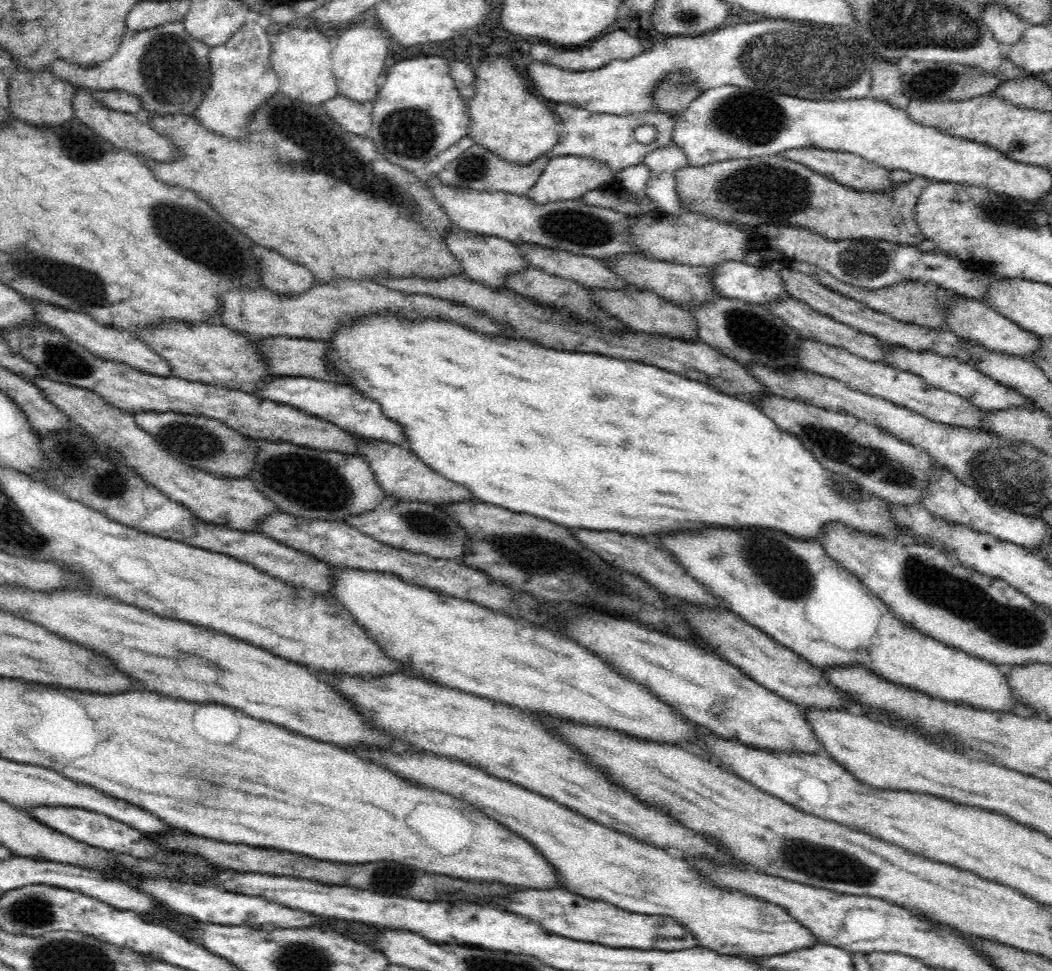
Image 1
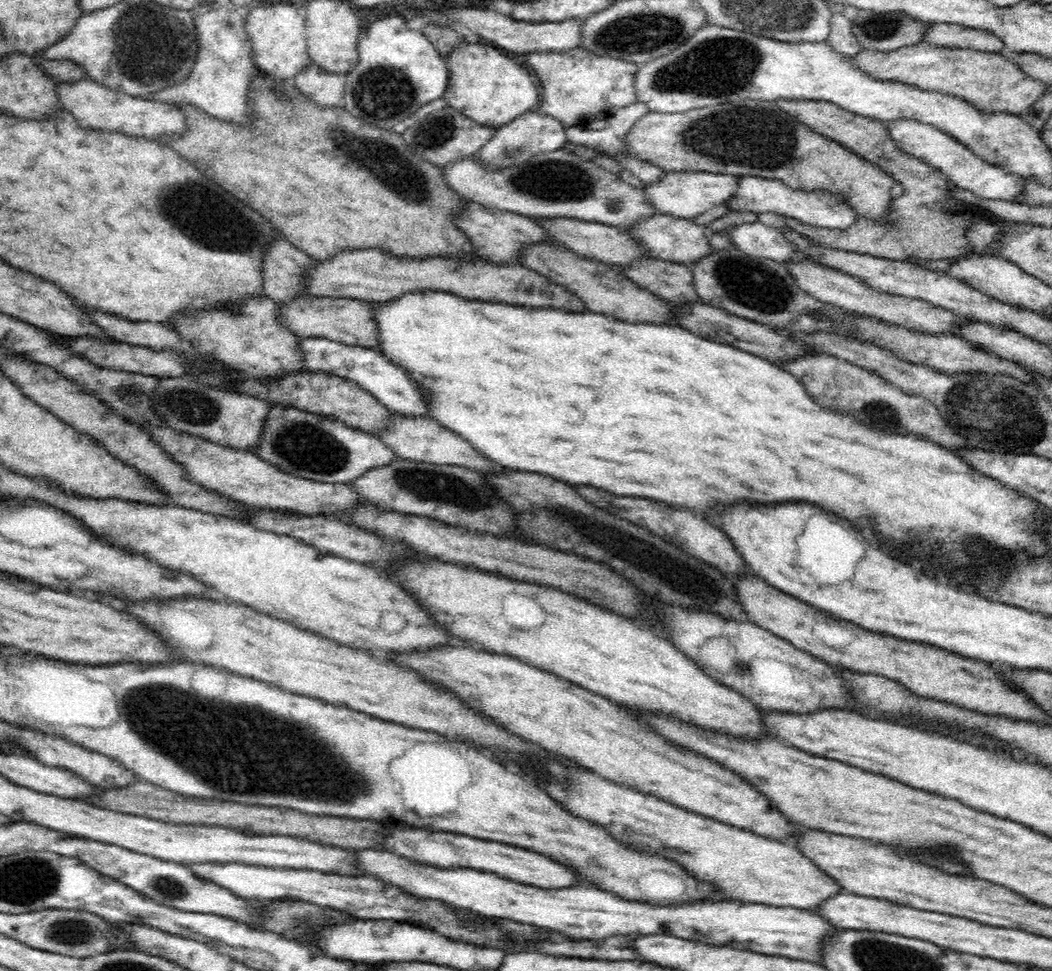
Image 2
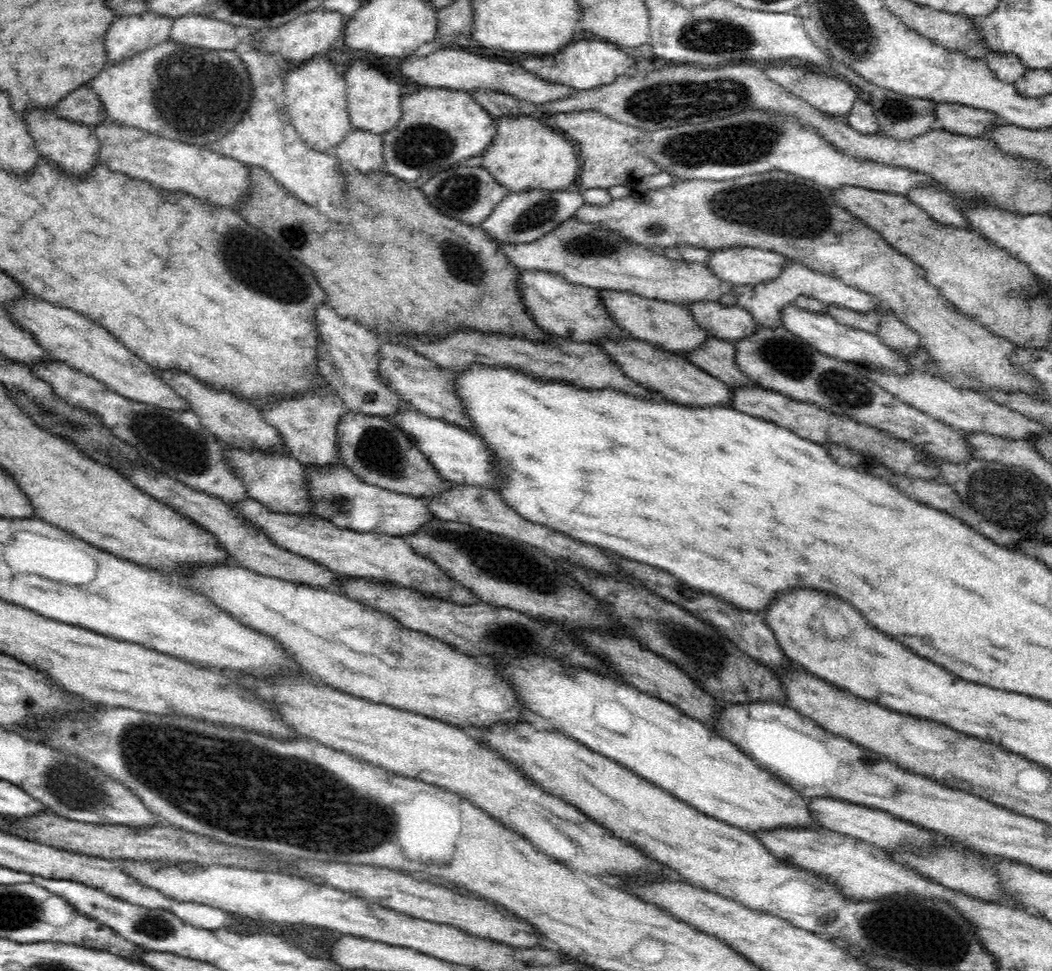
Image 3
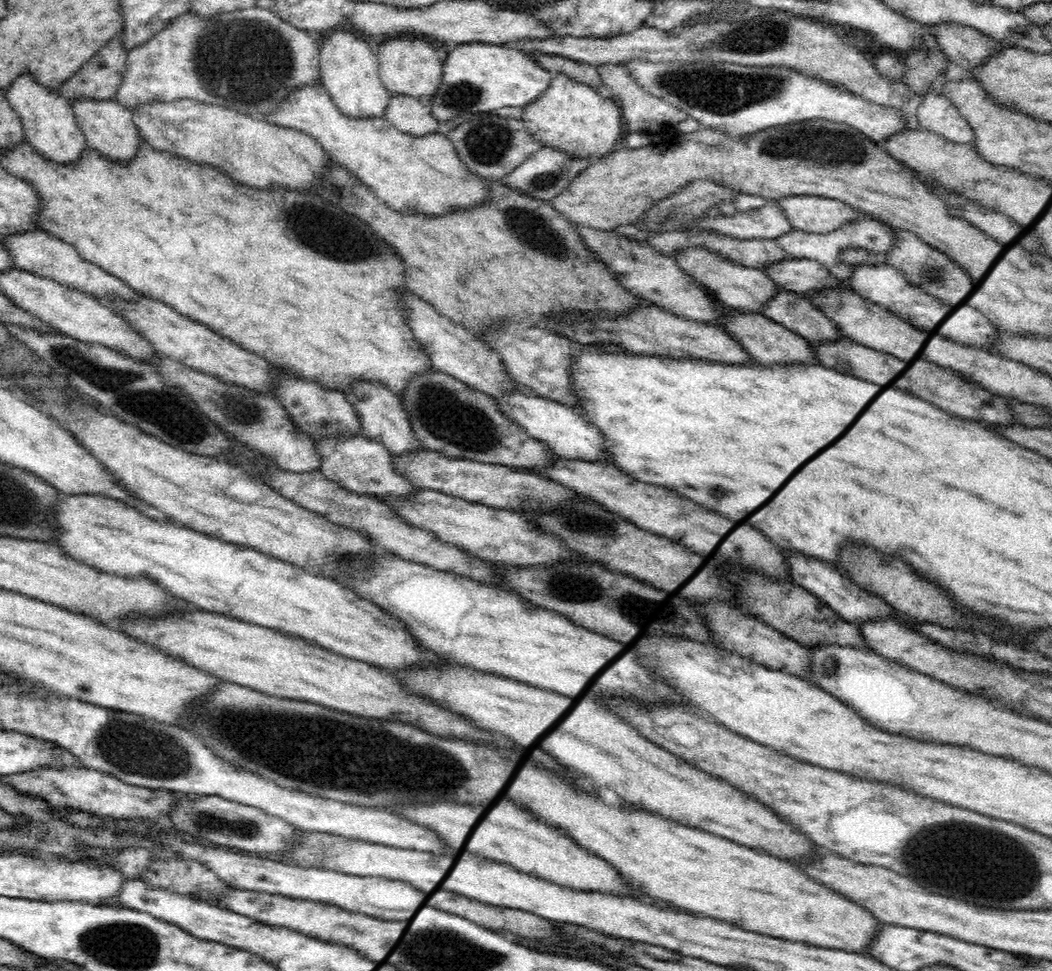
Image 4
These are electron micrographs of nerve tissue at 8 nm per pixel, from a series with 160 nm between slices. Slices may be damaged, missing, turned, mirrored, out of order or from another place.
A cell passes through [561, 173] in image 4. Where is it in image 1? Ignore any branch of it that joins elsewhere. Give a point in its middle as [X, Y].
[564, 179]

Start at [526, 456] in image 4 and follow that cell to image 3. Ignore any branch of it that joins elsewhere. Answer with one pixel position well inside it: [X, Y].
[379, 453]

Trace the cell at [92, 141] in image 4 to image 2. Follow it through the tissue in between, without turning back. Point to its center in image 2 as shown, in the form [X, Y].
[16, 84]

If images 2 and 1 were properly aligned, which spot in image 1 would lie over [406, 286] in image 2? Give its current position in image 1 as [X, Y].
[429, 330]

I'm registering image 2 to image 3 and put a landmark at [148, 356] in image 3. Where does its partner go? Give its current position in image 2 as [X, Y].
[128, 320]

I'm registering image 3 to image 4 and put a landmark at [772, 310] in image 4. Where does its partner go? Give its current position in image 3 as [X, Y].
[726, 368]

